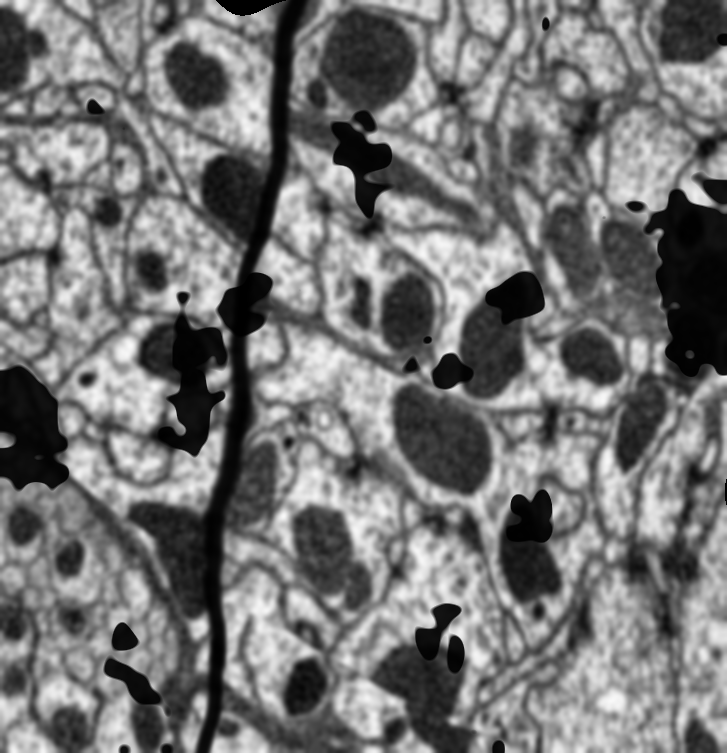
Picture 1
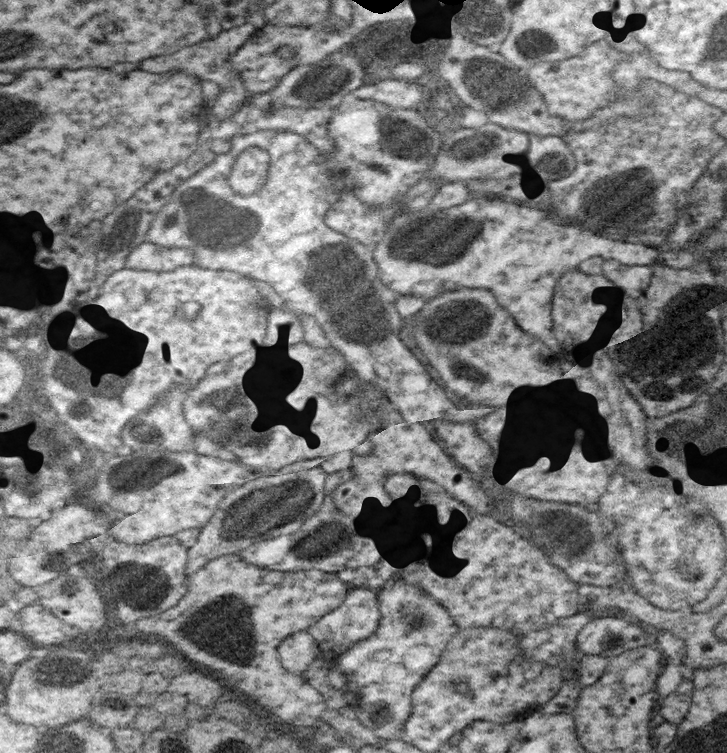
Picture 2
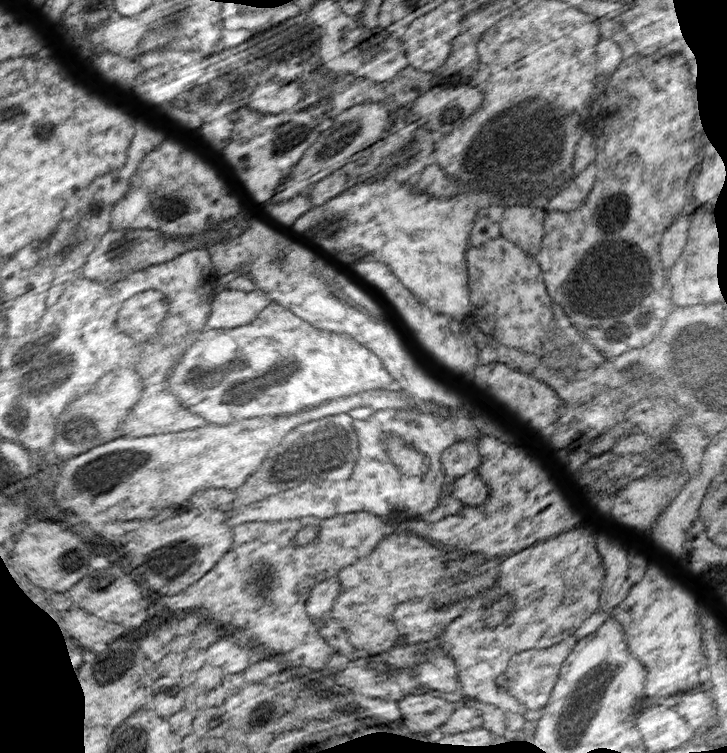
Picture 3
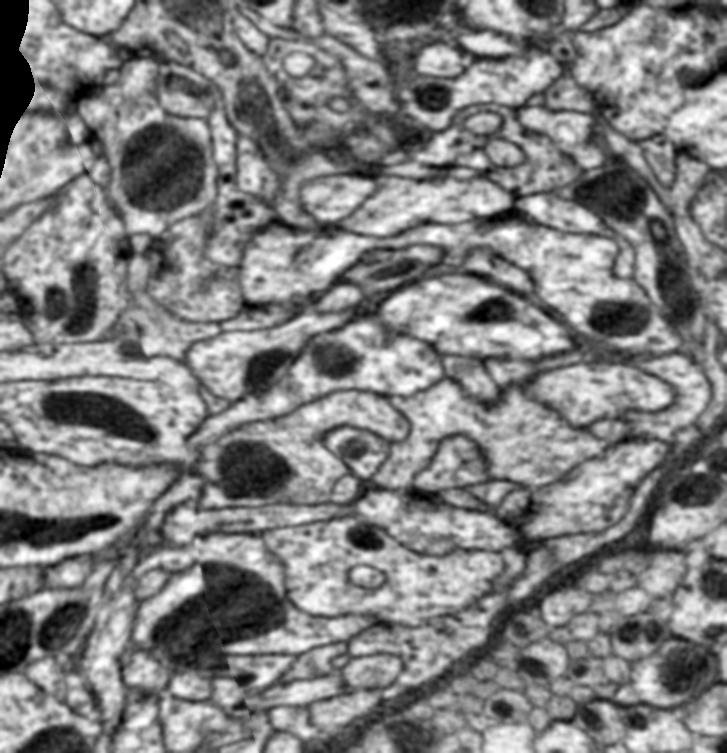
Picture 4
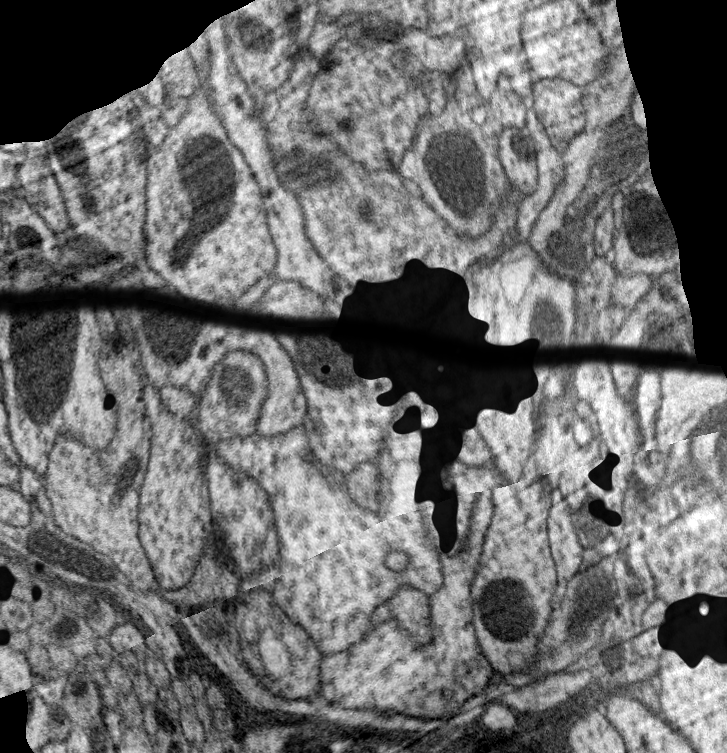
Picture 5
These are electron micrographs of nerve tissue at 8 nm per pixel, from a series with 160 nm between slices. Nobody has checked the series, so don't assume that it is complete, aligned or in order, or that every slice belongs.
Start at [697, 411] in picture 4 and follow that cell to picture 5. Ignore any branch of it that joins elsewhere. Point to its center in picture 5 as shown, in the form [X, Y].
[435, 680]

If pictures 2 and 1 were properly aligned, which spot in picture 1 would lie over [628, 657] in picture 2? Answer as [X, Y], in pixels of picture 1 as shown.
[106, 140]

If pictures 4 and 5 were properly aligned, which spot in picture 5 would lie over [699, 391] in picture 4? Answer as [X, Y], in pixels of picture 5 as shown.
[440, 698]

